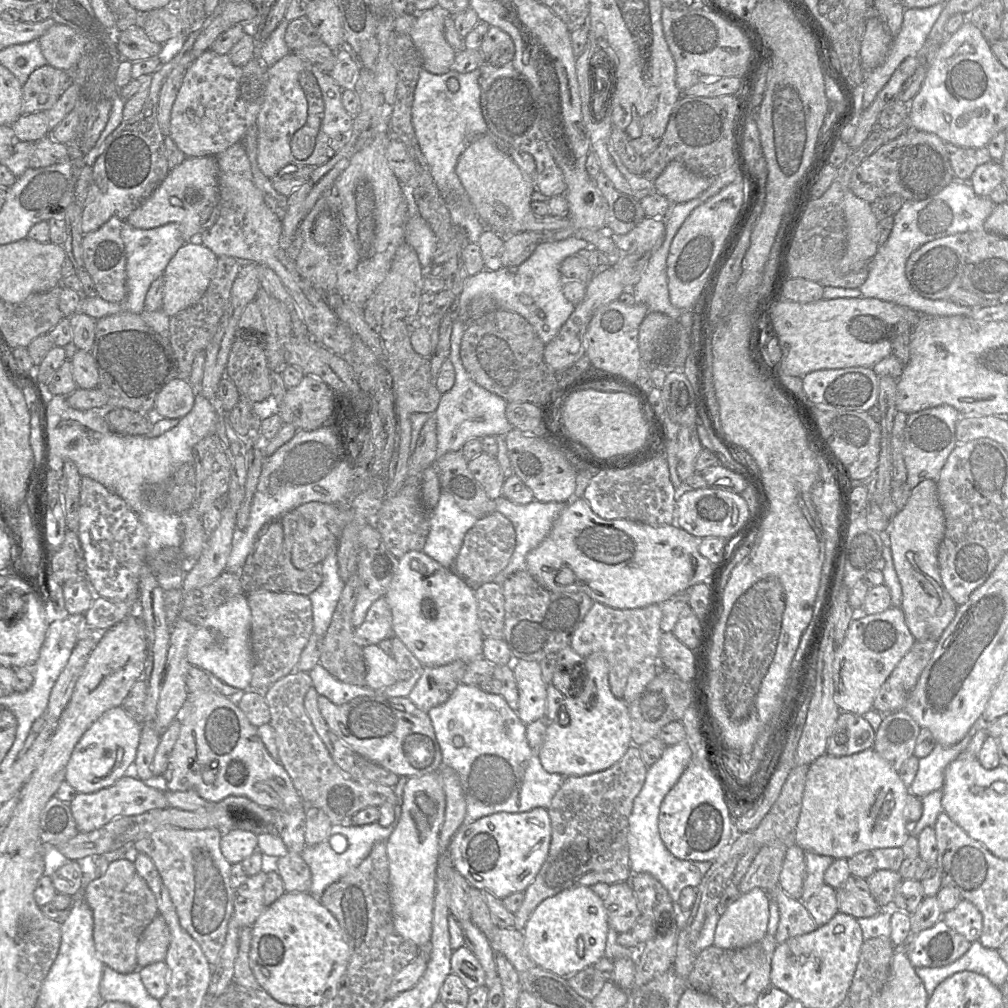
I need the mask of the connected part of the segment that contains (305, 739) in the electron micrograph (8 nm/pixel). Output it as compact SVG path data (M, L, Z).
M294 671L275 682L264 692L270 711L269 724L275 732L275 740L279 753L278 761L287 771L295 789L307 805L322 810L330 818L333 825L349 824L356 813L369 806L380 807L384 804L395 806L397 800L393 788L375 782L362 784L341 771L333 761L304 707L305 695L311 687L312 680L308 672Z

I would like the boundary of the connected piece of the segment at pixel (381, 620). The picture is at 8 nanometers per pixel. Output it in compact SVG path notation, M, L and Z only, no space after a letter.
M383 596L371 605L364 622L355 628L354 640L363 648L393 636L392 613Z

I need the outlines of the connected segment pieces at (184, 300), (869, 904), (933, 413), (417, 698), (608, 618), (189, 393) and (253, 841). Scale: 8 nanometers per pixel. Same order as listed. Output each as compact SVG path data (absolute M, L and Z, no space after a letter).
M187 242L178 249L163 273L165 286L162 310L170 318L196 304L202 298L209 286L217 258L218 257L203 244Z
M851 875L836 889L839 912L856 919L873 917L883 910L870 892L866 879Z
M946 404L908 415L904 429L903 456L907 471L906 484L911 490L926 479L938 482L941 469L957 444L955 427L960 416L954 407Z
M456 660L443 666L424 666L423 672L409 693L408 698L421 711L428 713L430 709L445 703L460 684L466 663Z
M594 602L574 631L569 646L581 657L603 653L609 665L609 683L615 697L623 699L631 671L644 660L657 660L661 636L662 611L654 604L636 609L614 609Z
M177 377L156 396L153 415L156 418L181 419L192 410L195 397L189 382Z
M231 830L222 833L220 848L231 864L241 863L258 850L257 835L245 830Z

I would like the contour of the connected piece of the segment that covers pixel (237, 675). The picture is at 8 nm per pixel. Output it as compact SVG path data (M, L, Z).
M247 595L237 596L208 616L191 637L187 659L191 665L211 672L237 690L249 690L252 677L251 611Z

